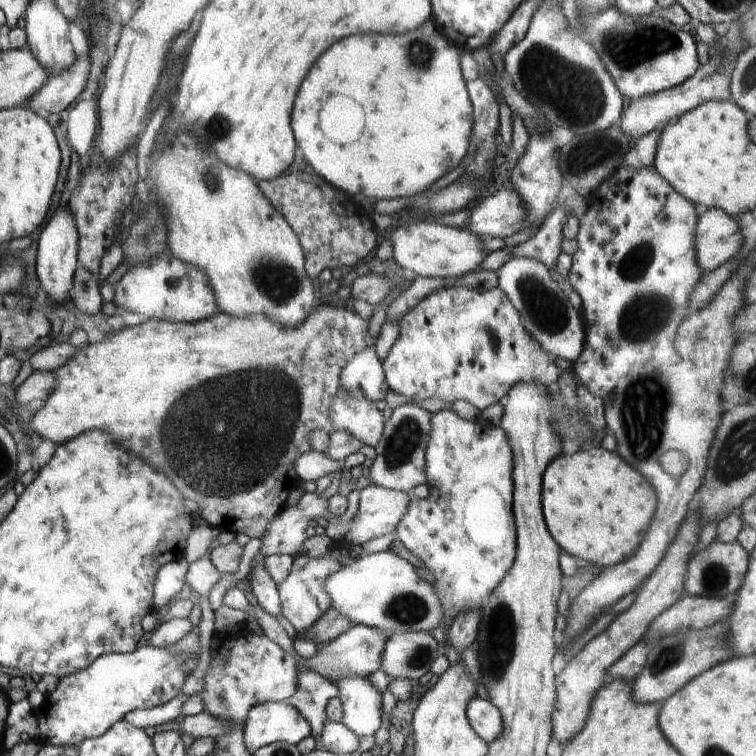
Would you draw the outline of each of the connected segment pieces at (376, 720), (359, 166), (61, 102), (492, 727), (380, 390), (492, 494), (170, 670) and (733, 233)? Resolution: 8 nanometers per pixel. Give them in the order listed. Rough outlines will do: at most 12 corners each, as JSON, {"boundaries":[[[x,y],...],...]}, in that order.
{"boundaries":[[[348,674],[338,688],[341,723],[372,736],[382,722],[382,693],[370,676]],[[336,42],[291,127],[333,187],[376,201],[464,160],[458,48]],[[89,51],[46,84],[22,108],[60,114],[82,94]],[[483,694],[470,700],[466,716],[486,742],[502,734],[502,714]],[[375,346],[341,369],[339,387],[370,402],[389,386]],[[432,416],[430,494],[397,540],[434,576],[442,625],[516,554],[502,426]],[[168,646],[100,655],[36,713],[43,745],[77,746],[192,674]],[[698,210],[696,260],[713,271],[741,254],[736,218]]]}

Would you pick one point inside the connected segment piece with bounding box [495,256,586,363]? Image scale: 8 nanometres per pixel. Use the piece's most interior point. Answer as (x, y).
(545, 312)

